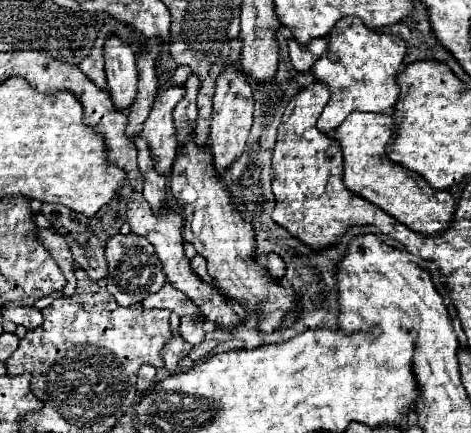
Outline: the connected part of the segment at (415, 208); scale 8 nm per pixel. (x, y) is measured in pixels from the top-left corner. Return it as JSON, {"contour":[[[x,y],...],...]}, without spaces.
{"contour":[[[353,111],[335,129],[333,137],[339,141],[345,159],[343,183],[349,191],[381,207],[385,213],[389,213],[409,229],[423,235],[437,235],[449,227],[449,221],[455,211],[455,199],[449,191],[433,189],[419,173],[413,173],[411,169],[405,169],[387,159],[385,147],[393,137],[393,129],[395,121],[391,115],[361,111]]]}

